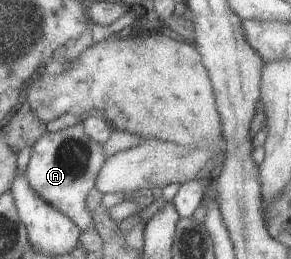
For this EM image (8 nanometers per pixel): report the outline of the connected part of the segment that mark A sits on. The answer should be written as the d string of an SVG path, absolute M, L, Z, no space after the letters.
M79 117L70 128L47 132L46 136L41 136L31 147L28 164L23 173L32 192L65 214L81 231L94 230L91 211L86 208L85 198L88 191L95 186L94 179L105 159L102 144L92 140L84 132Z

